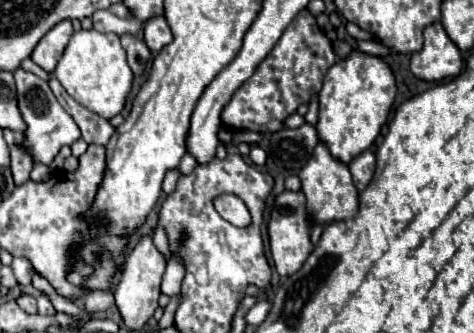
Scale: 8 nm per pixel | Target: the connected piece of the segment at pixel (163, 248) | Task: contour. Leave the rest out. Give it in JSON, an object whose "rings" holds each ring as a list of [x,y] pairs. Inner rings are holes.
{"rings":[[[156,226],[156,230],[154,230],[154,242],[156,242],[156,248],[158,248],[166,258],[170,258],[170,244],[168,244],[168,234],[166,234],[164,226]]]}

